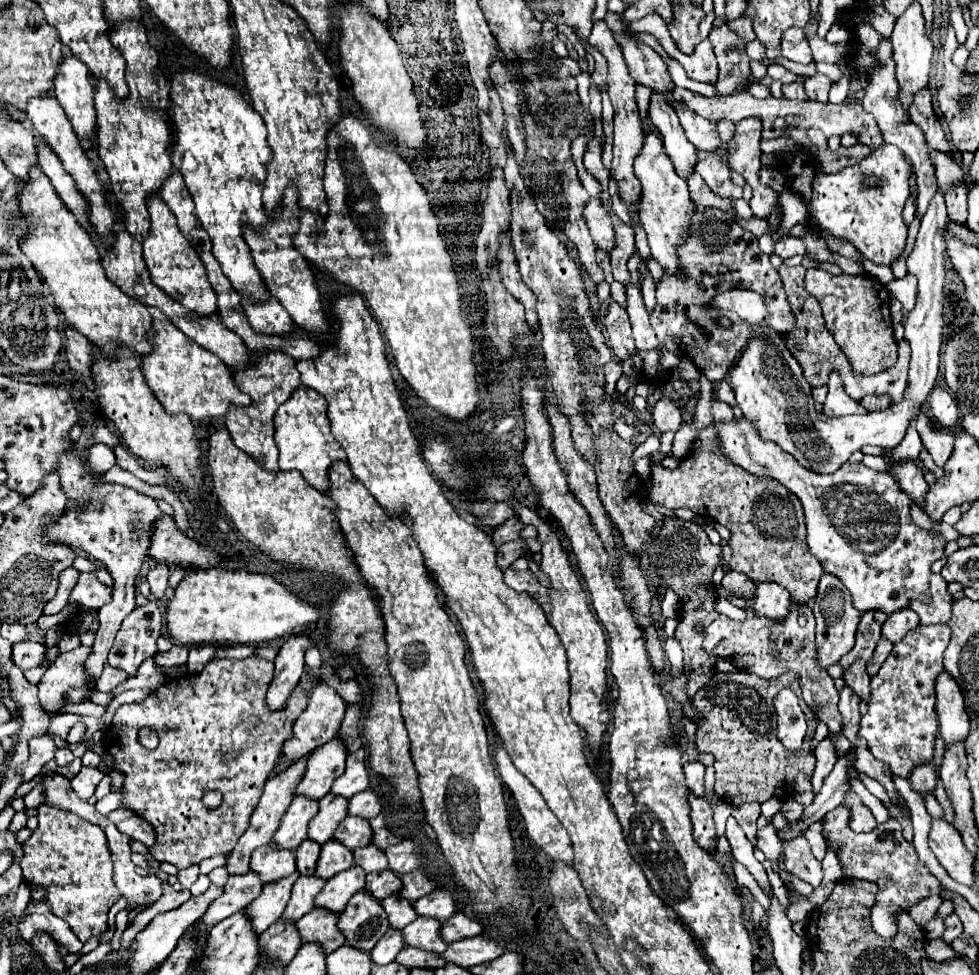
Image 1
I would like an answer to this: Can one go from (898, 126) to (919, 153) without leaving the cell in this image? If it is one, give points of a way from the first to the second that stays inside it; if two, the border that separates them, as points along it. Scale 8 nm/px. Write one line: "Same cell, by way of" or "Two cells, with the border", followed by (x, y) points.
Same cell, by way of (906, 142)

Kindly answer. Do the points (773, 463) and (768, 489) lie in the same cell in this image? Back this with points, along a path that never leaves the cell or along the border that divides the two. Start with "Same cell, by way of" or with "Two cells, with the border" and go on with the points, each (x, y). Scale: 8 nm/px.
Two cells, with the border (721, 448), (727, 458), (743, 470), (754, 474), (757, 478), (777, 480), (778, 483), (788, 488), (789, 492), (801, 501), (806, 529)

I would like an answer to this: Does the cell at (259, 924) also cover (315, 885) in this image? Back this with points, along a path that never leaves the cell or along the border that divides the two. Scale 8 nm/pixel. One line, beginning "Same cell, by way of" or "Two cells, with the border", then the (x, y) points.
Two cells, with the border (281, 919), (281, 916), (285, 911), (286, 905), (289, 903), (290, 893), (293, 884), (297, 881), (299, 875)

